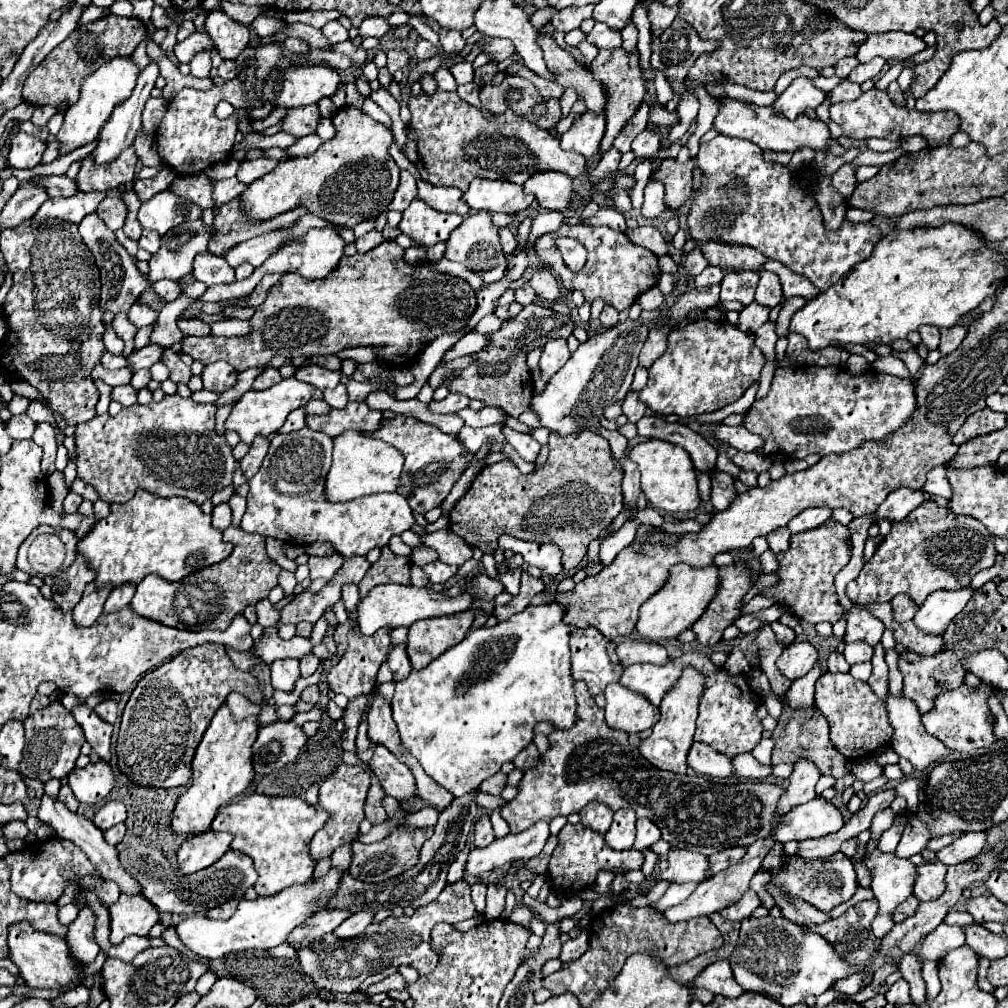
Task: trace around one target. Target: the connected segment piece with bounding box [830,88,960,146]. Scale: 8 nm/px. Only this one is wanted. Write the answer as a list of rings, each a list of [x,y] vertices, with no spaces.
[[[868,90],[864,92],[860,98],[852,100],[852,102],[838,102],[830,106],[830,118],[842,128],[842,132],[850,138],[888,138],[888,140],[896,140],[900,142],[906,136],[914,136],[920,134],[924,138],[928,138],[930,146],[940,146],[946,144],[948,138],[958,130],[960,120],[952,114],[952,112],[918,112],[918,110],[908,110],[908,108],[900,108],[896,106],[886,90]]]

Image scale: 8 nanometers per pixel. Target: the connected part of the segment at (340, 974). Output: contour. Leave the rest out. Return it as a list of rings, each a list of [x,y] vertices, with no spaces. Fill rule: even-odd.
[[[458,880],[454,884],[446,884],[434,902],[416,908],[416,912],[410,918],[390,916],[380,924],[370,924],[360,938],[348,940],[348,942],[338,938],[334,940],[330,934],[328,938],[322,938],[320,942],[314,942],[312,946],[298,950],[298,958],[300,958],[302,970],[318,986],[332,992],[356,992],[368,976],[372,976],[374,972],[380,972],[386,966],[412,966],[418,970],[420,976],[426,976],[436,968],[436,962],[438,962],[438,954],[432,954],[432,946],[430,946],[432,928],[438,922],[456,924],[472,916],[476,916],[476,910],[470,900],[470,884],[466,880]]]

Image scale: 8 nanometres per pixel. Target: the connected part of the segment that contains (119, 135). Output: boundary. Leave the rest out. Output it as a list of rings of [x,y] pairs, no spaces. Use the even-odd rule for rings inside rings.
[[[150,60],[150,64],[144,70],[140,70],[138,80],[136,80],[136,88],[132,90],[130,98],[126,98],[126,102],[120,102],[112,110],[106,126],[102,126],[102,130],[98,134],[98,144],[96,144],[94,152],[92,152],[94,162],[98,162],[98,164],[114,162],[114,158],[118,158],[118,154],[122,154],[122,150],[126,150],[126,148],[130,148],[134,144],[136,134],[138,134],[138,130],[142,126],[142,110],[144,110],[144,104],[150,98],[150,90],[154,88],[154,82],[156,82],[158,76],[160,76],[160,70],[158,70],[158,62],[156,60]]]

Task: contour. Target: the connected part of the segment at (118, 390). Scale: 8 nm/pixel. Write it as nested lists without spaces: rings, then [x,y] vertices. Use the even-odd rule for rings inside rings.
[[[130,384],[128,386],[116,386],[116,388],[112,388],[110,398],[120,402],[122,406],[132,406],[132,404],[136,404],[136,390]]]

